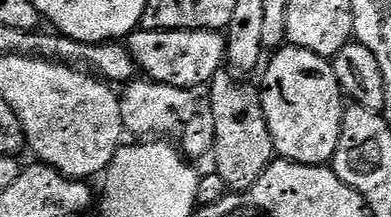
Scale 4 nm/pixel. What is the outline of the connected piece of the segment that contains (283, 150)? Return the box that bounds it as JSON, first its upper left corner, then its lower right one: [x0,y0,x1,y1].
[261,44,344,166]

